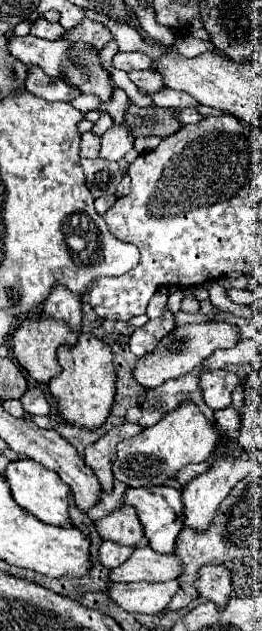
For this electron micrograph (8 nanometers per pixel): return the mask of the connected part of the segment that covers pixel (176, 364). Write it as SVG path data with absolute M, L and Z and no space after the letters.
M204 322L204 324L184 324L174 328L174 332L170 332L170 336L166 336L158 348L154 348L150 354L142 356L136 362L134 368L134 378L144 386L144 388L156 388L162 382L170 380L170 378L178 378L184 376L186 372L190 372L192 368L200 366L214 350L218 348L234 348L234 344L238 344L240 336L238 336L238 326L230 324L230 322Z

